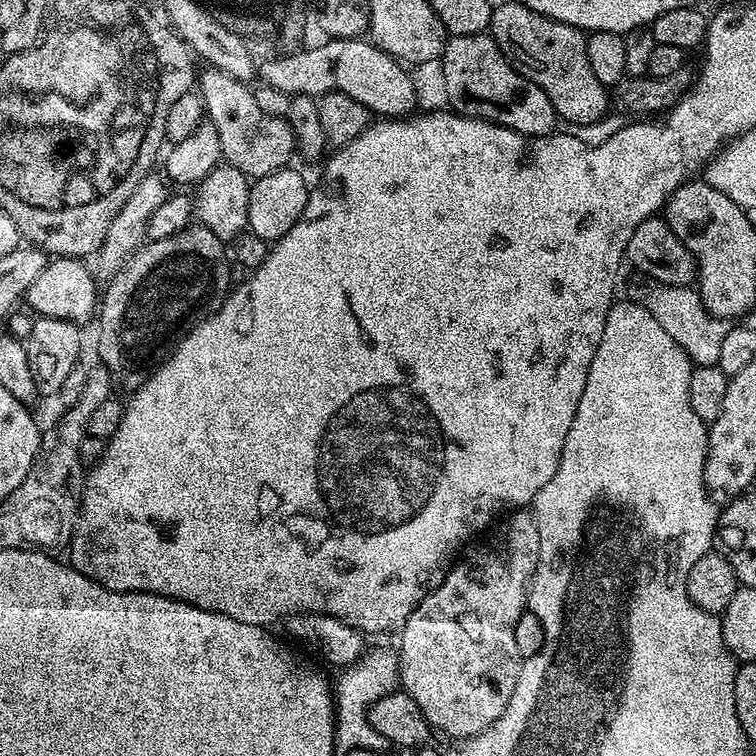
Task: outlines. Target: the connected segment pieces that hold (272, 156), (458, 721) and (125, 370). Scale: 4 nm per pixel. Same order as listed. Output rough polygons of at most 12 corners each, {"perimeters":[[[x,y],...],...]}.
{"perimeters":[[[213,67],[198,76],[221,157],[249,178],[296,152],[287,119]],[[518,510],[404,623],[429,727],[508,705],[541,539]],[[203,226],[137,249],[98,304],[99,363],[135,390],[228,297]]]}

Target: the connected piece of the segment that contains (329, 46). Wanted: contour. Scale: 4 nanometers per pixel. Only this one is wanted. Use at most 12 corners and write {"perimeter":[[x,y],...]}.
{"perimeter":[[364,38],[257,65],[291,96],[338,91],[380,118],[415,109],[401,61]]}

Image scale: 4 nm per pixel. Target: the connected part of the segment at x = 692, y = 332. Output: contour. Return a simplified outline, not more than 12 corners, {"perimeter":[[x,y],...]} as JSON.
{"perimeter":[[695,287],[626,288],[695,367],[716,366],[729,323]]}

